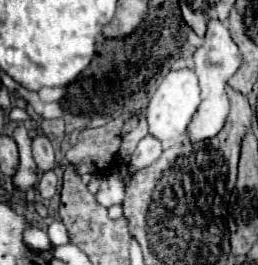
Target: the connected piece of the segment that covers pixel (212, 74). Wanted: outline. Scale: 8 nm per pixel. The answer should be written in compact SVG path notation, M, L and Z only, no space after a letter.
M210 20L208 22L208 32L204 36L204 44L194 52L194 70L198 74L198 82L200 82L200 106L196 110L196 114L192 116L192 122L188 124L186 130L186 140L188 142L198 142L198 140L208 140L214 138L228 116L228 94L226 94L226 84L230 80L230 76L240 68L242 64L242 56L238 46L234 44L234 40L230 38L230 32L226 28L224 22L220 20Z

